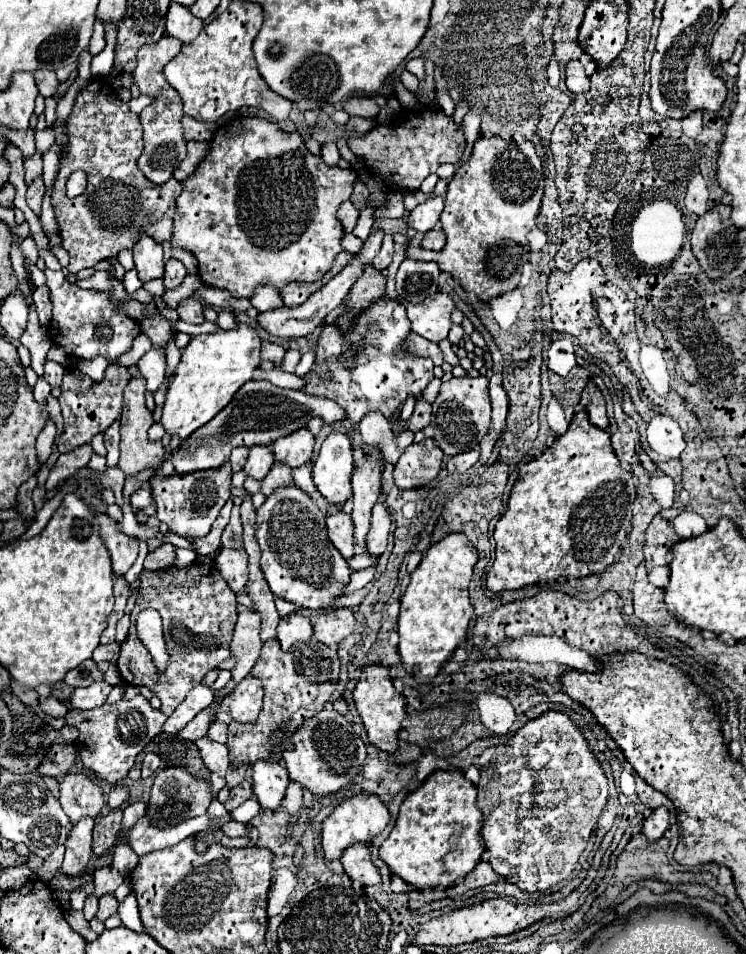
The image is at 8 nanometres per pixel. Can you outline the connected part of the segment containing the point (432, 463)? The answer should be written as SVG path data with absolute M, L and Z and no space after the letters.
M433 439L409 445L395 465L395 485L399 489L417 489L429 485L441 471L443 451Z

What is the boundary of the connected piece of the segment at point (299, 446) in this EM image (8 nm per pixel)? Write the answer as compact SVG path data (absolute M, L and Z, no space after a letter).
M303 427L303 431L297 431L297 435L287 435L283 439L277 439L271 445L271 451L277 463L297 469L309 461L313 453L313 443L315 443L315 437L309 433L309 429Z

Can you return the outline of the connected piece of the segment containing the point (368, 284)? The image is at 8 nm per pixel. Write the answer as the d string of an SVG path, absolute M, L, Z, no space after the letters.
M370 264L365 266L363 275L355 282L347 296L347 302L336 321L345 331L353 323L353 317L359 315L373 303L373 297L381 297L385 293L385 277Z

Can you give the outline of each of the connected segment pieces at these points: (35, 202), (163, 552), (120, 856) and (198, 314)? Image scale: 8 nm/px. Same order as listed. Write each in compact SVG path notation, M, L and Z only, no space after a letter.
M37 177L37 179L29 185L29 191L27 191L27 205L31 207L31 211L33 211L35 215L41 213L41 199L43 199L43 193L45 193L43 179Z
M161 543L145 559L147 571L159 571L159 569L167 569L171 565L175 565L175 545L171 545L171 543Z
M119 835L119 841L117 845L113 847L113 867L123 875L127 877L131 873L131 869L135 869L139 863L139 857L133 853L129 841L125 839L125 835Z
M193 297L181 301L179 307L177 307L177 313L179 313L179 319L183 319L187 323L203 323L205 321L203 305Z

